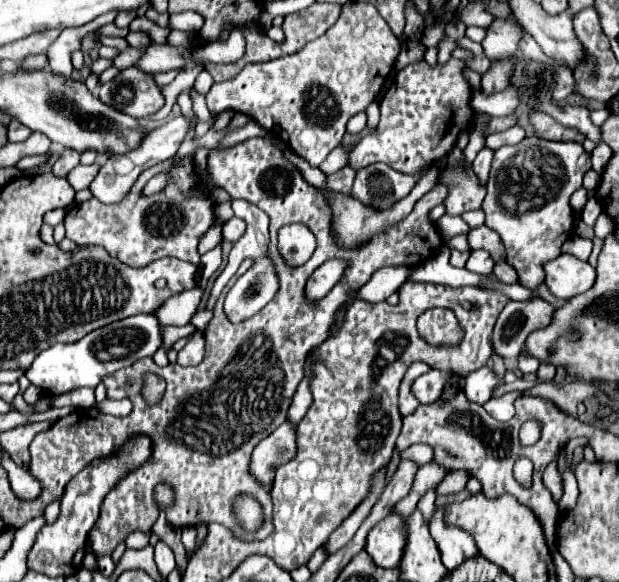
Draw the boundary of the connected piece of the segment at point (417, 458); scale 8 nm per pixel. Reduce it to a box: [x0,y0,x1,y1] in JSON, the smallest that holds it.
[401,444,433,464]

